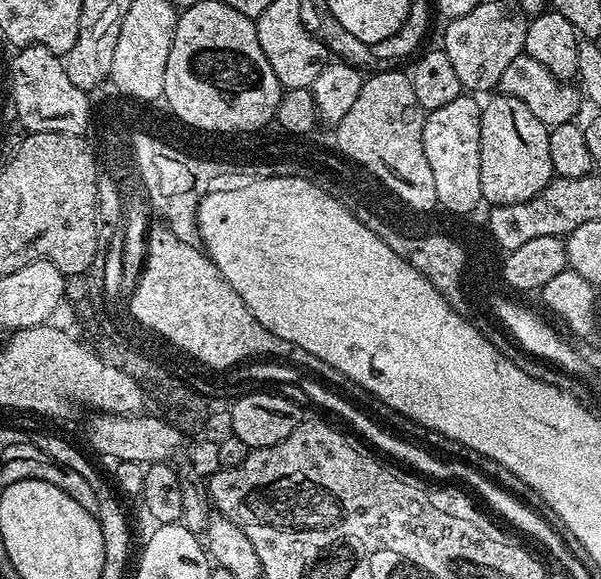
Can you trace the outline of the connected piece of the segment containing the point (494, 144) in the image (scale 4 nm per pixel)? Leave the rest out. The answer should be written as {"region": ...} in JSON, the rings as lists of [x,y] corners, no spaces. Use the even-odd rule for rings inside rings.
{"region":[[[497,92],[481,107],[479,124],[479,184],[482,199],[490,207],[519,204],[531,200],[555,175],[551,168],[551,152],[547,149],[550,127],[544,126],[515,96]]]}

